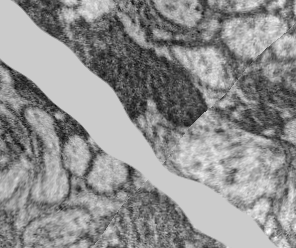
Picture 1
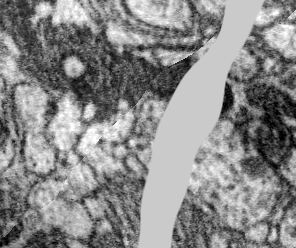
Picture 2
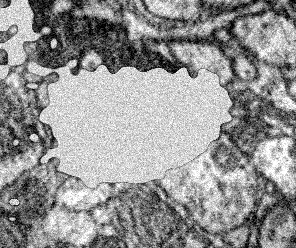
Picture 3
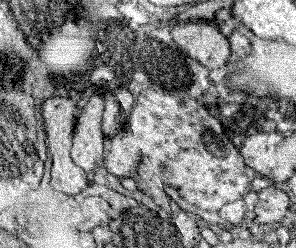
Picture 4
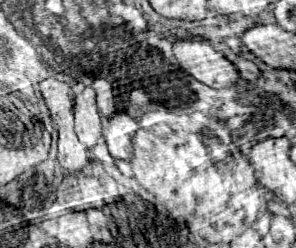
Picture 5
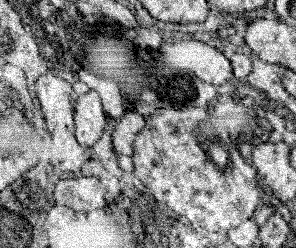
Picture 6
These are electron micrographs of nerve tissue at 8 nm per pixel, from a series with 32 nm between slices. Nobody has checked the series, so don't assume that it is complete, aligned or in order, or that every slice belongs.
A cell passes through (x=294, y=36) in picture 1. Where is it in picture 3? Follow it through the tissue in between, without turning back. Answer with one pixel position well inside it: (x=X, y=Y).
(x=244, y=68)

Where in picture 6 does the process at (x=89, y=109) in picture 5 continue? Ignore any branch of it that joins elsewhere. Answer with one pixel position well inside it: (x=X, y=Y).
(x=91, y=121)

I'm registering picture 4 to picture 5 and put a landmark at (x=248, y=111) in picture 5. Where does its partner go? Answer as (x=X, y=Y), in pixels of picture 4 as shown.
(x=240, y=98)

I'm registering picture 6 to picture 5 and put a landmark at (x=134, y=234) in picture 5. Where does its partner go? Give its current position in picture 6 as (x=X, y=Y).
(x=133, y=228)

